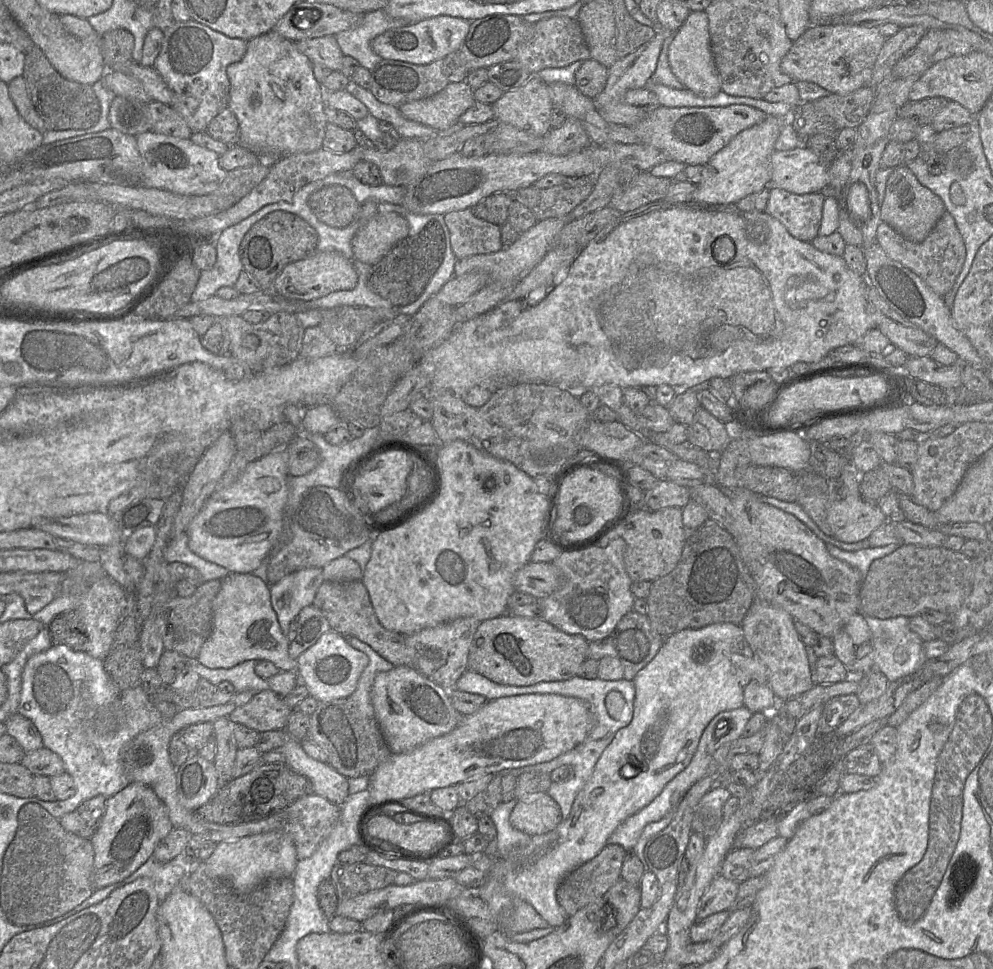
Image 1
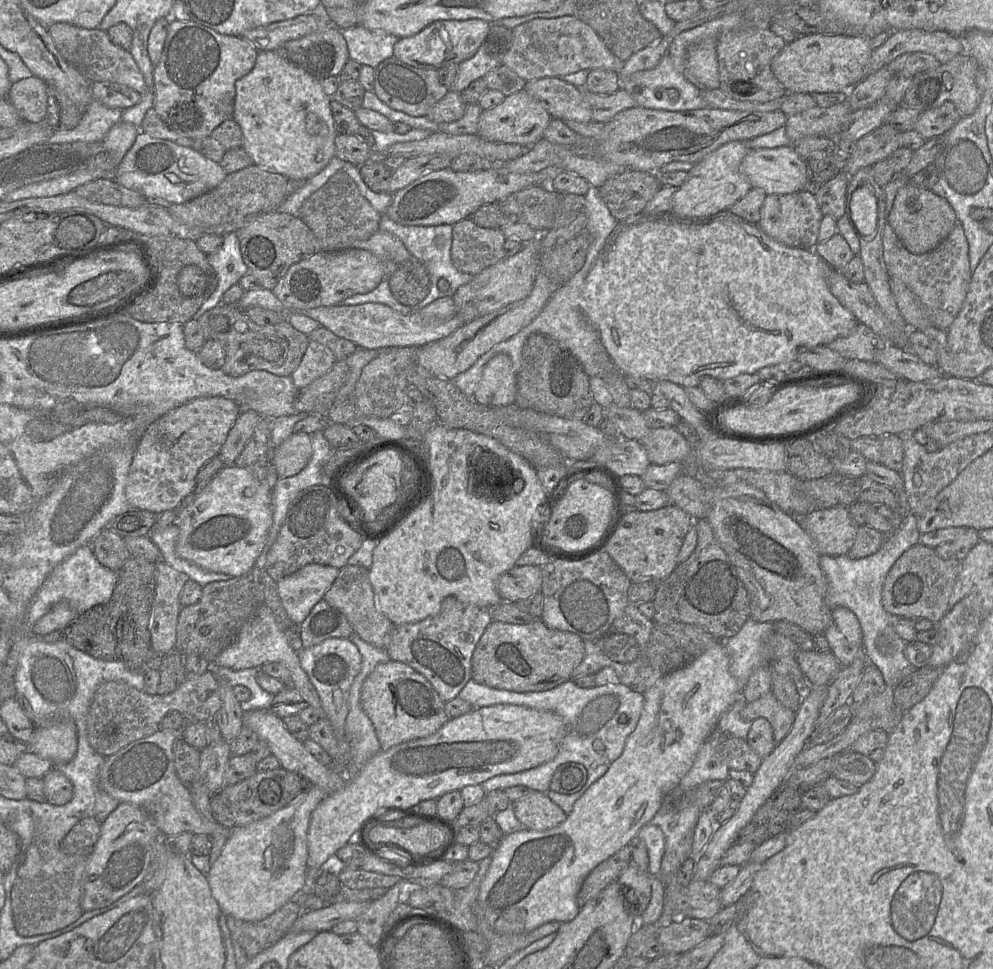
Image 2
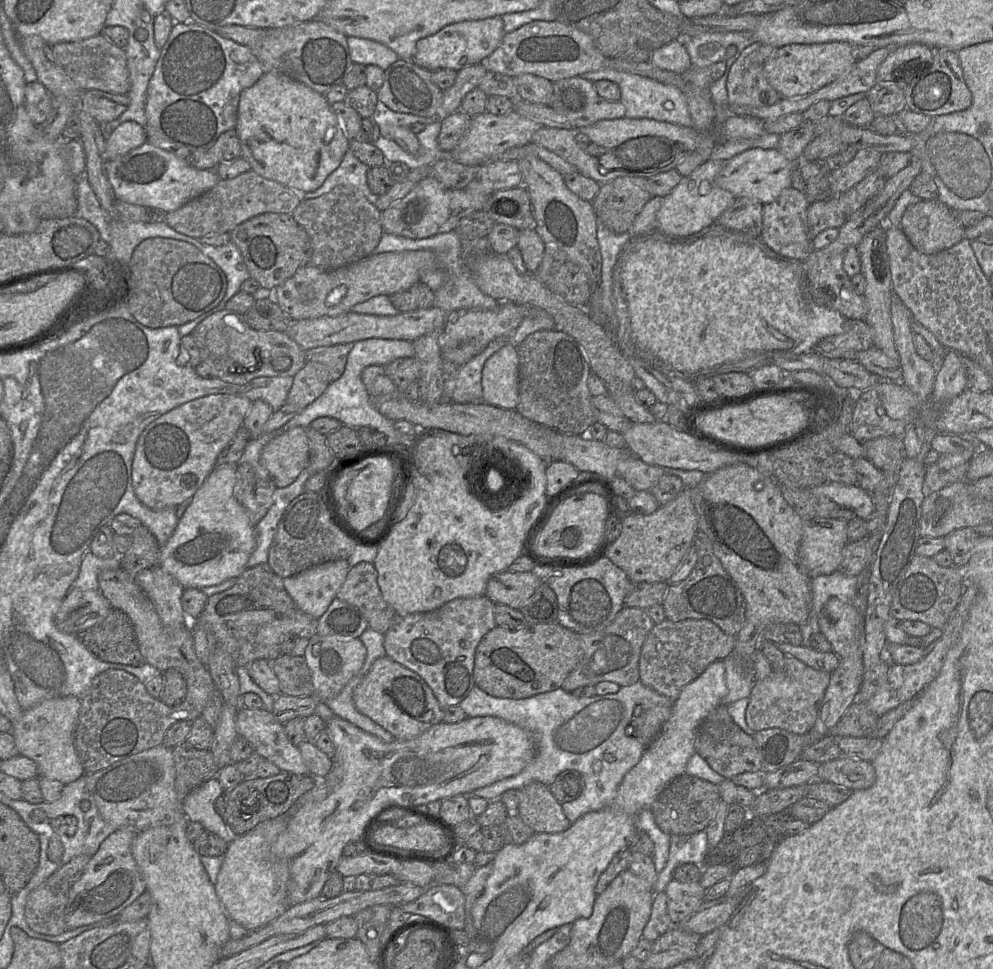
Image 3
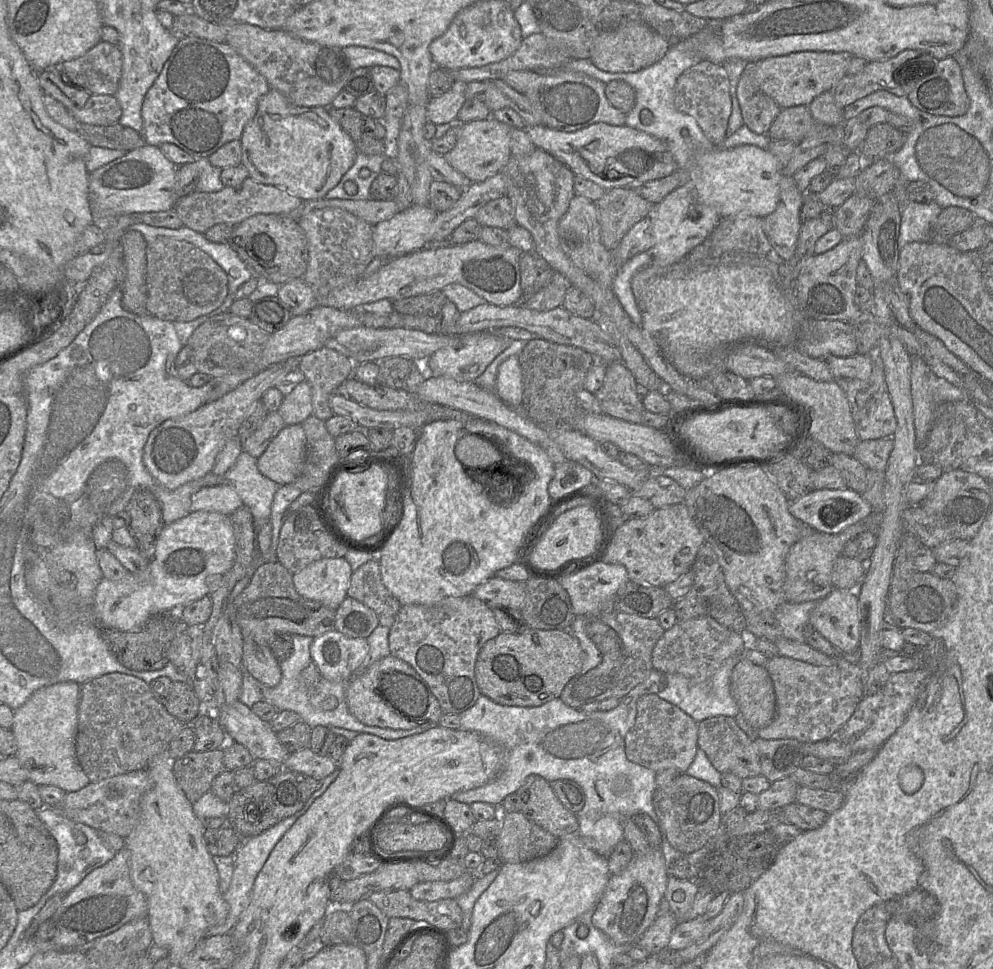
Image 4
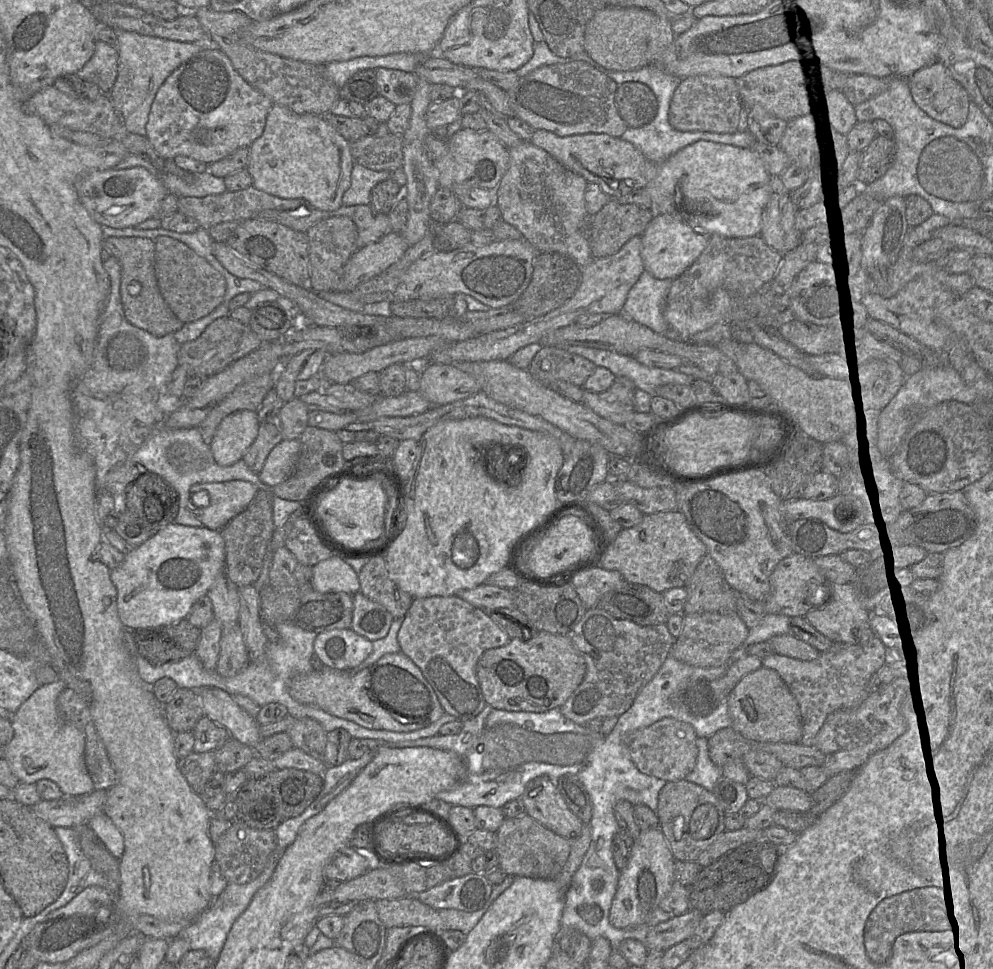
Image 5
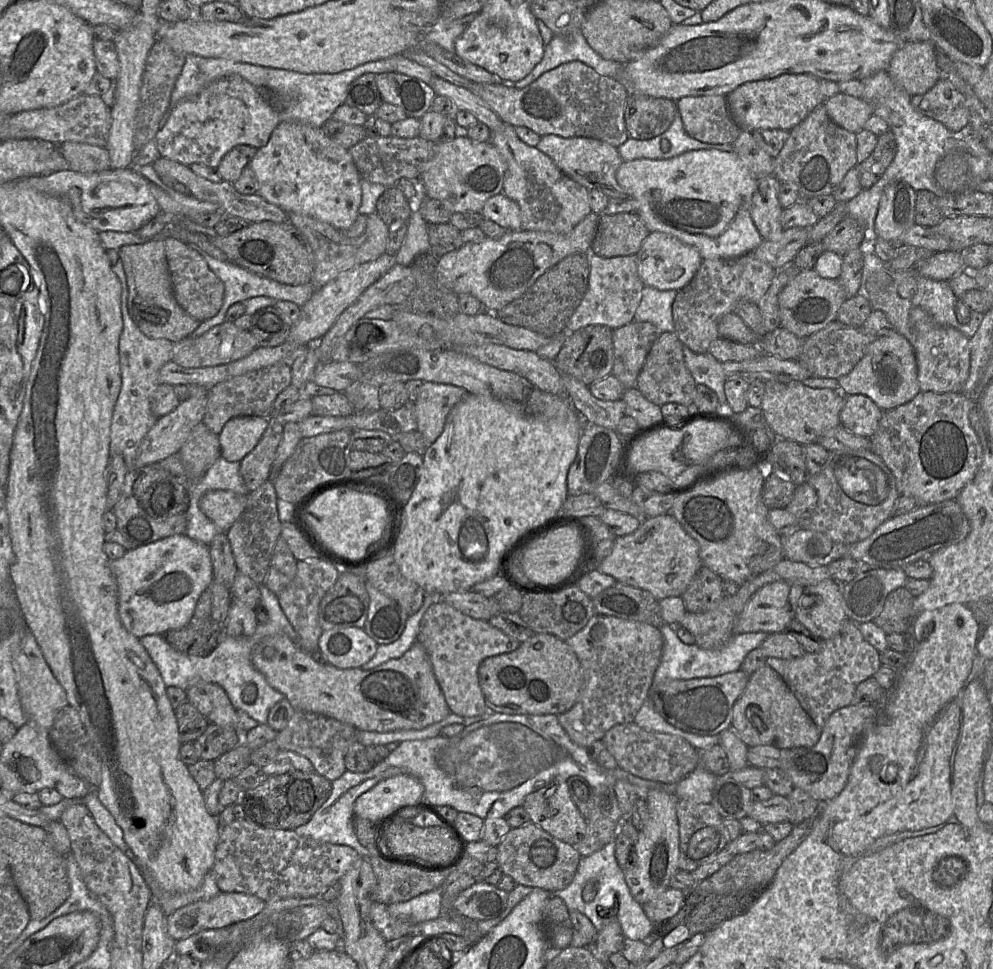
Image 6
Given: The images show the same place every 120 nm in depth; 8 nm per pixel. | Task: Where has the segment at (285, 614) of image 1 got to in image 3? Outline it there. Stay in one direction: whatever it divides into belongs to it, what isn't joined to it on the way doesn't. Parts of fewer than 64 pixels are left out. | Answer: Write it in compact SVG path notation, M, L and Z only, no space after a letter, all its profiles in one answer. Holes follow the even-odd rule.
M347 559L328 561L284 578L283 585L301 611L318 619L336 598L349 569Z

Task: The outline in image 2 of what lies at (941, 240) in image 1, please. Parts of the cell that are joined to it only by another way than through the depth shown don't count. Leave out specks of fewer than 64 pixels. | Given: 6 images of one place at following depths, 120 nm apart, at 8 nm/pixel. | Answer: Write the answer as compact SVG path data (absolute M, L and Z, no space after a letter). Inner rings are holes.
M959 221L935 249L913 254L887 223L883 236L884 260L890 277L900 279L917 297L927 318L936 327L947 331L964 303L971 280L969 245Z

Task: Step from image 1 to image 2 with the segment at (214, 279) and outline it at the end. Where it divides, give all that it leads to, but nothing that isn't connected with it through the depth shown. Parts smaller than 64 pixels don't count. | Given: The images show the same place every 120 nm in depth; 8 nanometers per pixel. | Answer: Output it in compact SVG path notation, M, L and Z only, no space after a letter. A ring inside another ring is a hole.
M236 231L223 236L223 242L218 249L207 254L210 265L218 275L218 286L212 295L202 304L192 319L198 320L209 309L215 308L222 303L224 293L239 280L249 273L244 263L239 238Z

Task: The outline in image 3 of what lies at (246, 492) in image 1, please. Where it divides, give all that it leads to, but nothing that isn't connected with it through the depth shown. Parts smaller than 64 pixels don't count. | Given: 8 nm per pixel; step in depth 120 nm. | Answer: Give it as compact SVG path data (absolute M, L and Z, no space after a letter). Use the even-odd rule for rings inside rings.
M215 466L193 495L178 525L160 548L158 566L184 588L201 589L238 578L255 548L255 526L235 496L236 466Z

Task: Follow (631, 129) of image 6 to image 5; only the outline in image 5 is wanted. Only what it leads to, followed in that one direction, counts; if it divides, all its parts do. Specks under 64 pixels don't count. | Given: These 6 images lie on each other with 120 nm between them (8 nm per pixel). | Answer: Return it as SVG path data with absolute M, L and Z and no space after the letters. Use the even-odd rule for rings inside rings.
M626 82L618 85L615 103L620 116L629 128L638 128L649 123L658 109L654 92L640 82Z

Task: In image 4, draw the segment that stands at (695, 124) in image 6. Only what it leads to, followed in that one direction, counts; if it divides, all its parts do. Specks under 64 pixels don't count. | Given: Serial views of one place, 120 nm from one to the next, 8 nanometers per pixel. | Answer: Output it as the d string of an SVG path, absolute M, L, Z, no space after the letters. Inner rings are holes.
M702 60L682 73L675 87L674 104L678 111L695 118L705 137L719 146L727 137L732 112L730 82L723 64Z

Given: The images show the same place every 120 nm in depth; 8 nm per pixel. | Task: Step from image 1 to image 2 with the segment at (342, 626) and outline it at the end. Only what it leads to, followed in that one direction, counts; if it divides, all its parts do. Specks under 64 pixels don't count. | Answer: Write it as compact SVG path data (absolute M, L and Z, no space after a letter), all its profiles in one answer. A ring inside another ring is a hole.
M345 565L340 568L337 578L324 594L323 600L347 618L354 634L378 648L387 649L396 626L376 607L369 569L360 565Z

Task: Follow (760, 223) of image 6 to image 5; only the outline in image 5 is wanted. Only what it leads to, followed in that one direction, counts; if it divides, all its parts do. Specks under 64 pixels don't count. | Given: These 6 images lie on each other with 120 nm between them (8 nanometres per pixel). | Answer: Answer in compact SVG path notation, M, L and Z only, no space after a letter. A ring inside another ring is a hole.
M771 177L770 199L760 235L770 249L781 255L793 251L801 242L801 233L795 226L796 212L790 192L780 177Z

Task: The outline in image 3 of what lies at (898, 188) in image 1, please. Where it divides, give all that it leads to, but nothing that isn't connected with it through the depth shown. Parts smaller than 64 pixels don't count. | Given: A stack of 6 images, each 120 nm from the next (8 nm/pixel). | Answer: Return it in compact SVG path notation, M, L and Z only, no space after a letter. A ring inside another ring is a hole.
M920 199L910 205L902 216L901 229L914 248L927 255L952 247L964 234L956 213L938 199Z

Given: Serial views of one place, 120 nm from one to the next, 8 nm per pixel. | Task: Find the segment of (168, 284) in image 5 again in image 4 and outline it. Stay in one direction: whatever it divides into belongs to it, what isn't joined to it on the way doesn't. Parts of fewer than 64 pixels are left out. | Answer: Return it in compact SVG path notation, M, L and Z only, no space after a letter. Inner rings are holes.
M157 237L146 248L147 313L160 320L189 322L217 309L228 295L224 270L205 252L184 240Z

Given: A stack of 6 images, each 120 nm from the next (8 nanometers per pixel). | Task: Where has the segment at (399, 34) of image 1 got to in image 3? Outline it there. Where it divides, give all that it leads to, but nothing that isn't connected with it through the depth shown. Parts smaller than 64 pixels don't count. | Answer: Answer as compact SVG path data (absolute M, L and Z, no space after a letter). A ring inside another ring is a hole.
M499 16L447 25L417 42L412 62L430 72L437 69L452 69L458 72L489 57L499 46L504 34L502 17Z

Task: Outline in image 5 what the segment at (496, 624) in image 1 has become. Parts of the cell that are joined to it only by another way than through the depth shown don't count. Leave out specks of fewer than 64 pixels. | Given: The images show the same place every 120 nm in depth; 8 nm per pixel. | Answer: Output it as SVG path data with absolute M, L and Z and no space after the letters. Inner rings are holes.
M540 631L529 640L513 638L508 644L486 650L476 665L476 675L486 703L506 711L543 713L560 708L581 684L586 662L569 636Z

